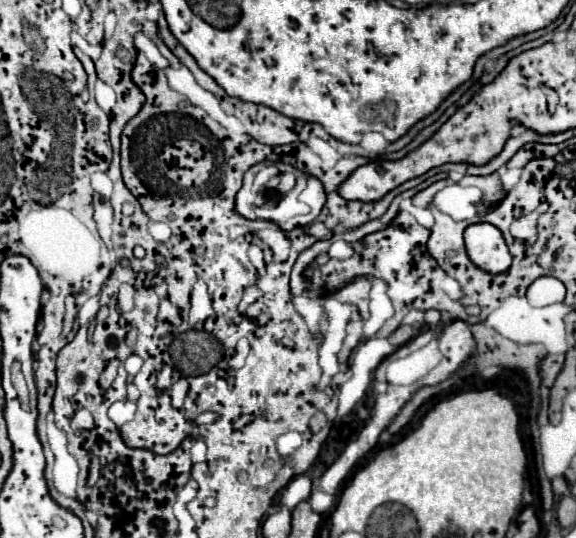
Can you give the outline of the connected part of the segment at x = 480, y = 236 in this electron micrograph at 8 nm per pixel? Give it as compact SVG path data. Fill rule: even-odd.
M473 224L465 230L465 244L471 262L489 272L503 274L511 268L511 254L503 234L493 224Z

